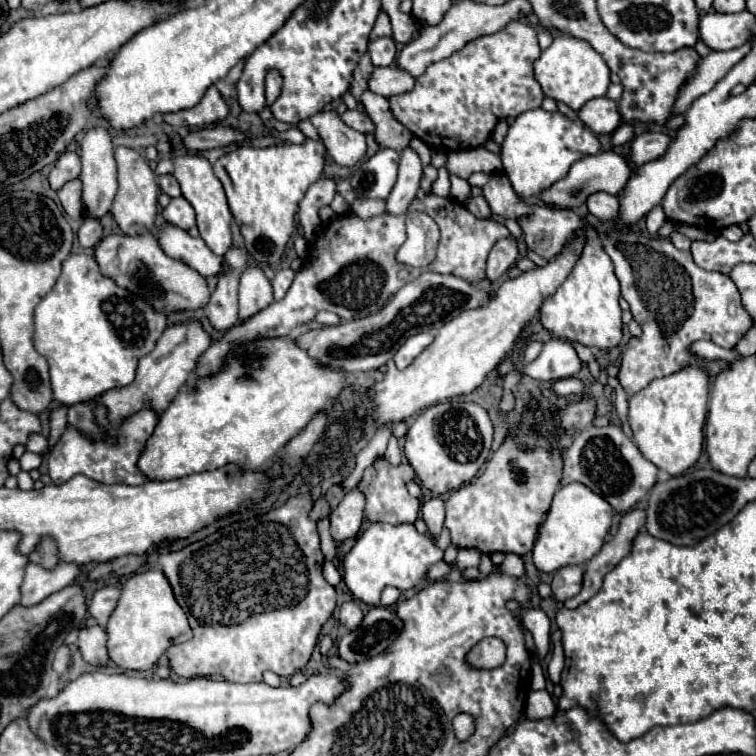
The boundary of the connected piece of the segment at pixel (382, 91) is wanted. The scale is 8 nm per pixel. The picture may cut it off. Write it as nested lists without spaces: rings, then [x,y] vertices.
[[[376,67],[370,81],[368,81],[368,89],[374,91],[376,95],[382,95],[382,97],[394,97],[394,95],[402,95],[402,93],[408,93],[410,89],[414,89],[414,83],[416,79],[406,73],[404,69],[400,67]]]

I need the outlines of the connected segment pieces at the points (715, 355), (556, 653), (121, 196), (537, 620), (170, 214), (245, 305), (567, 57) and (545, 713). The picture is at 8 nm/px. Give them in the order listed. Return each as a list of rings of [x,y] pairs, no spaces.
[[[696,341],[694,345],[688,347],[688,353],[692,357],[700,357],[700,359],[724,359],[726,363],[730,363],[734,359],[740,359],[740,355],[736,351],[722,349],[722,347],[714,345],[712,341]]]
[[[560,631],[552,633],[552,654],[548,664],[547,673],[549,679],[558,684],[561,681],[561,673],[564,667],[565,656],[562,645],[560,645]]]
[[[116,147],[116,163],[118,163],[118,193],[114,197],[112,215],[126,235],[134,237],[134,235],[150,233],[154,229],[156,203],[158,203],[156,175],[152,173],[146,159],[130,147]]]
[[[528,607],[524,613],[524,625],[532,633],[534,647],[536,647],[534,653],[538,657],[538,661],[542,661],[550,651],[550,621],[548,621],[546,613],[540,609]]]
[[[176,197],[170,201],[170,205],[164,209],[164,219],[180,229],[190,229],[196,225],[194,207],[184,197]]]
[[[248,265],[240,279],[240,319],[252,317],[274,301],[270,281],[258,265]]]
[[[556,33],[552,45],[542,51],[540,59],[534,63],[534,75],[542,85],[544,95],[566,103],[574,111],[578,111],[586,101],[606,95],[608,85],[612,83],[606,61],[600,53],[594,51],[592,45],[584,39],[562,33]]]
[[[548,691],[530,693],[528,705],[526,705],[526,715],[530,719],[546,719],[546,717],[552,717],[556,711],[558,711],[558,707]]]

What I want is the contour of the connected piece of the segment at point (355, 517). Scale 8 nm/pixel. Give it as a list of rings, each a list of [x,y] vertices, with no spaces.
[[[352,489],[330,513],[330,533],[336,539],[336,543],[356,537],[364,519],[364,503],[366,503],[364,493],[360,489]]]

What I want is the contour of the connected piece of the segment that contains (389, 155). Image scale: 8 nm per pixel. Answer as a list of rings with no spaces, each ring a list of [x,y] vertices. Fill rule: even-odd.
[[[384,147],[376,155],[372,155],[362,167],[358,167],[352,177],[356,197],[386,199],[396,181],[398,157],[398,151]]]

